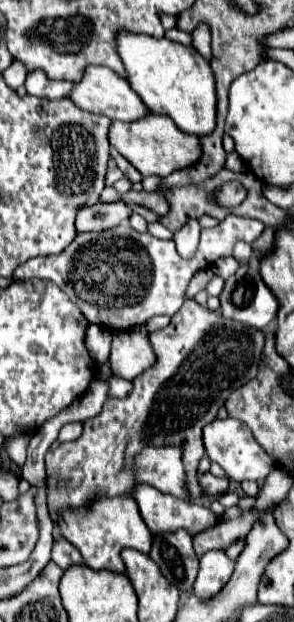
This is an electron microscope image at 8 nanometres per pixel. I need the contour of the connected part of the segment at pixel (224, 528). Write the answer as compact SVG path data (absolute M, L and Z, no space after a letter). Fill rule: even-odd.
M237 506L229 508L217 526L213 526L193 538L193 548L195 548L197 556L203 556L209 550L227 548L237 538L249 534L251 524L259 518L259 514L261 512L241 512Z

